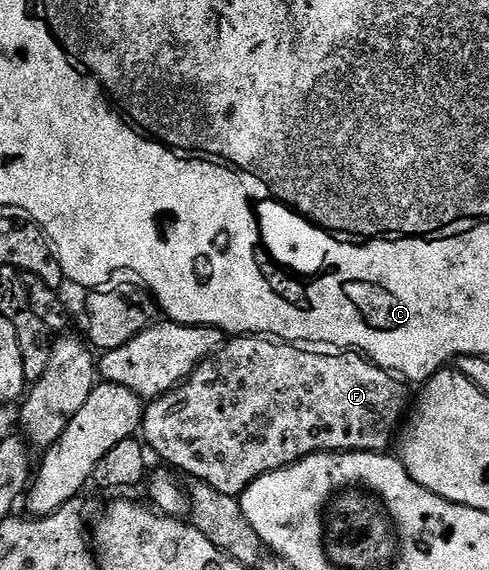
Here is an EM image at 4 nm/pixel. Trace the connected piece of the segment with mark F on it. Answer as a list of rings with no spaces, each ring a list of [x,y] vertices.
[[[259,335],[232,337],[225,342],[216,354],[206,361],[202,361],[202,365],[198,365],[198,369],[194,369],[194,373],[187,381],[175,387],[173,391],[161,395],[159,399],[151,400],[145,406],[142,420],[142,439],[147,450],[155,458],[157,455],[158,458],[165,459],[169,463],[165,463],[169,468],[175,469],[177,472],[185,471],[188,477],[200,479],[206,485],[218,489],[218,493],[239,497],[258,477],[283,467],[289,467],[291,463],[297,463],[300,459],[305,459],[311,455],[326,455],[346,451],[387,452],[391,448],[388,447],[391,443],[393,446],[394,436],[405,418],[406,408],[410,403],[410,395],[408,399],[403,386],[405,387],[405,384],[392,372],[384,371],[379,365],[354,351],[344,349],[339,353],[325,353],[320,349],[305,349],[303,346],[294,343],[273,341],[271,338]]]

